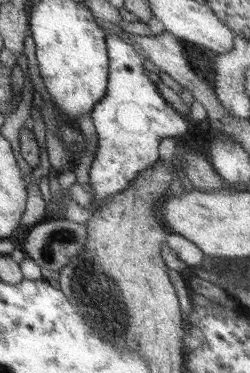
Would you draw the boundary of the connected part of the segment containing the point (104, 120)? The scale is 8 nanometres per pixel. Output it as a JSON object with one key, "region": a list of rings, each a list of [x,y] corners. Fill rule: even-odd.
{"region":[[[109,33],[108,49],[112,71],[109,72],[107,94],[93,107],[91,112],[98,136],[98,149],[92,161],[92,168],[89,170],[89,183],[95,193],[95,197],[91,195],[92,202],[108,195],[117,195],[129,188],[132,181],[142,171],[157,163],[161,139],[175,137],[182,140],[190,125],[186,116],[167,106],[163,96],[157,92],[155,84],[145,76],[139,52],[127,40],[123,40],[119,35],[113,36],[112,33]]]}

